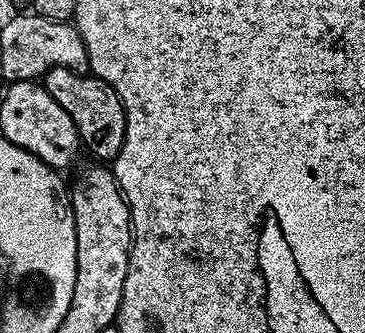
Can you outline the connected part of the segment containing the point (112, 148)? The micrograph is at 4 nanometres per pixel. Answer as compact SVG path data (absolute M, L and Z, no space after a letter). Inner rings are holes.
M51 68L43 75L43 85L46 92L71 116L77 129L80 145L85 146L94 154L101 164L112 163L123 148L123 140L127 136L127 116L123 104L119 100L119 92L111 88L102 78L97 78L92 72L78 72L71 68Z

